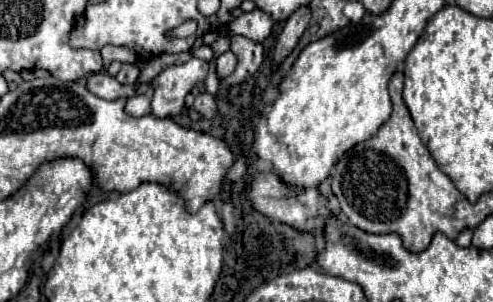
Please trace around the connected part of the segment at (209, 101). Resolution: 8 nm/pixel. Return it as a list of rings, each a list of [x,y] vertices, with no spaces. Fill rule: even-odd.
[[[210,93],[196,95],[196,101],[194,101],[192,109],[196,109],[204,119],[218,117],[218,105],[216,105],[216,101],[214,101],[214,97]]]

